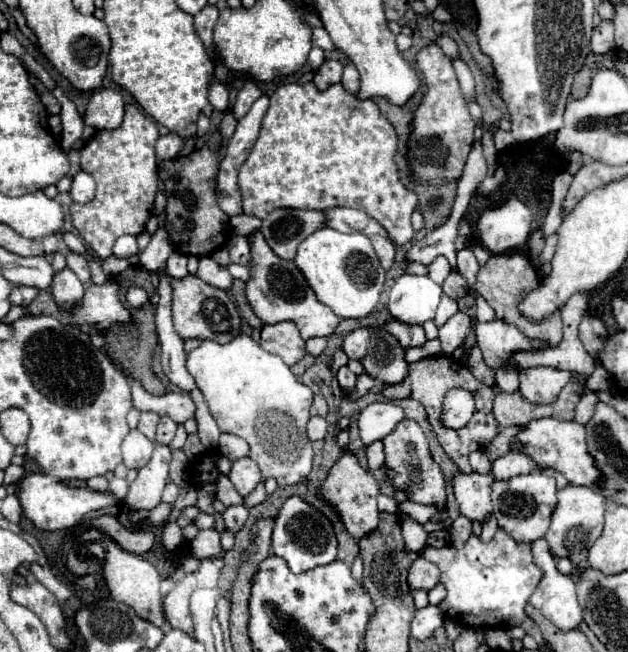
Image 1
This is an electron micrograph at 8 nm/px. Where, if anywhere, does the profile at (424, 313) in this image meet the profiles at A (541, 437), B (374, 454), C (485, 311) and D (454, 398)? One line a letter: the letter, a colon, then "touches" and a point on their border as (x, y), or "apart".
A: apart
B: apart
C: apart
D: apart

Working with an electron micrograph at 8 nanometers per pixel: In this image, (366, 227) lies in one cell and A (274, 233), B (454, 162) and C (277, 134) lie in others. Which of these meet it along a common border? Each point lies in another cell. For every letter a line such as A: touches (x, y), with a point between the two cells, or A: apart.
A: touches (325, 218)
B: apart
C: touches (364, 212)

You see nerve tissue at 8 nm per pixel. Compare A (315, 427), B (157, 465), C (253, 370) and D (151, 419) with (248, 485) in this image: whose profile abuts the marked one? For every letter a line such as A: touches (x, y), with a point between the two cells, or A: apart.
A: apart
B: apart
C: touches (257, 465)
D: apart

